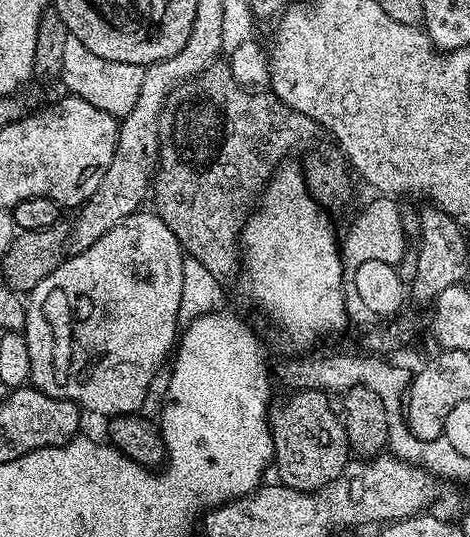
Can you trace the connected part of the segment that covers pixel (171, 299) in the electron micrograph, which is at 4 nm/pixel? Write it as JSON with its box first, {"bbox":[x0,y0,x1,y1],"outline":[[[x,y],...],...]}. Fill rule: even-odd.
{"bbox":[25,212,185,416],"outline":[[[154,212],[143,213],[133,213],[121,224],[109,228],[109,232],[105,232],[105,236],[101,236],[90,248],[85,248],[85,252],[64,257],[63,263],[53,272],[49,272],[49,276],[45,276],[45,280],[41,280],[41,284],[37,284],[37,288],[29,292],[29,297],[25,302],[27,307],[25,333],[29,344],[29,368],[31,369],[30,385],[54,398],[74,402],[80,411],[86,413],[88,410],[91,414],[114,416],[142,411],[143,401],[146,400],[147,393],[151,390],[151,381],[154,380],[155,373],[162,368],[163,361],[165,361],[164,366],[168,361],[181,330],[179,309],[181,308],[181,276],[185,255],[179,246],[177,236],[169,232],[165,220],[161,220]]]}

